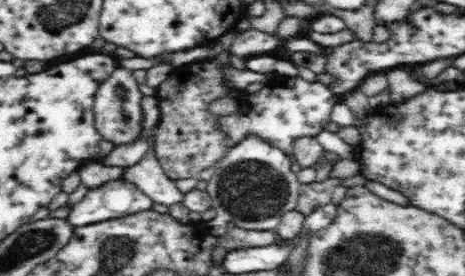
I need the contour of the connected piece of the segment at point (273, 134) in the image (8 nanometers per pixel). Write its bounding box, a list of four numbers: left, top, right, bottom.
[217,77,340,157]

